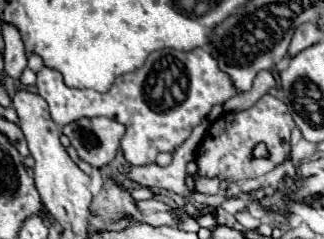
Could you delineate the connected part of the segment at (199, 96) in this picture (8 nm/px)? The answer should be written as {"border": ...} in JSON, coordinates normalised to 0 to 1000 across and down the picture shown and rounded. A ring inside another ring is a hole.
{"border":[[[608,197],[590,213],[540,213],[540,205],[472,213],[435,289],[361,322],[330,389],[306,389],[287,372],[219,372],[194,347],[194,322],[182,297],[133,280],[114,305],[114,389],[145,423],[157,490],[182,531],[194,531],[219,506],[238,506],[250,490],[306,490],[306,481],[380,515],[392,540],[380,582],[373,582],[373,623],[386,640],[386,665],[404,690],[460,690],[478,674],[478,657],[497,632],[534,632],[559,598],[571,598],[583,582],[596,531],[614,523],[645,481],[657,439],[694,431],[731,381],[713,356],[713,331],[701,322],[701,305],[676,297],[670,255],[639,213]]]}

